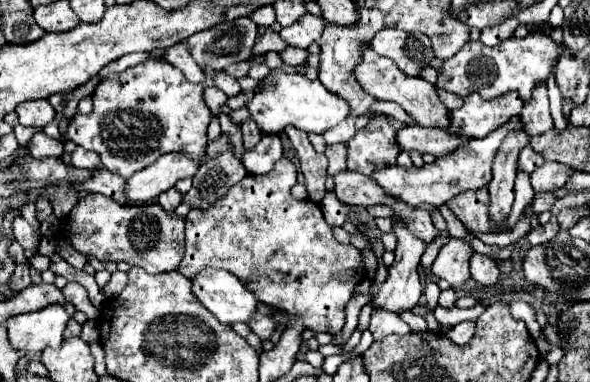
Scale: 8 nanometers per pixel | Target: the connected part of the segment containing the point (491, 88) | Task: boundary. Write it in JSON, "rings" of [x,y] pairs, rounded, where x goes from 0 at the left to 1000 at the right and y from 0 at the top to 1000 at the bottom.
{"rings":[[[895,89],[892,99],[868,94],[837,126],[824,126],[814,120],[814,110],[797,105],[780,136],[753,157],[753,173],[742,183],[739,230],[753,230],[776,251],[810,243],[817,257],[844,257],[861,241],[878,241],[885,267],[895,272],[902,262],[902,236],[929,209],[956,136],[959,120],[939,110],[929,89]]]}

